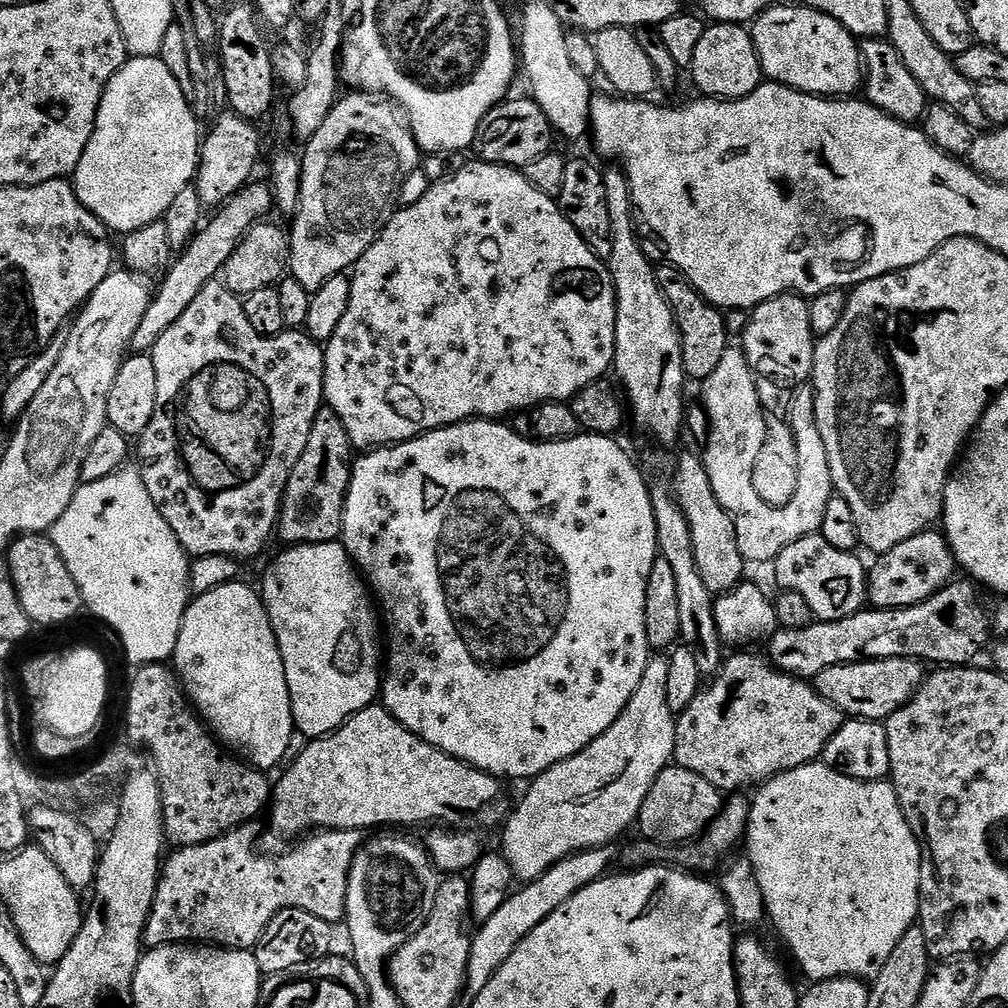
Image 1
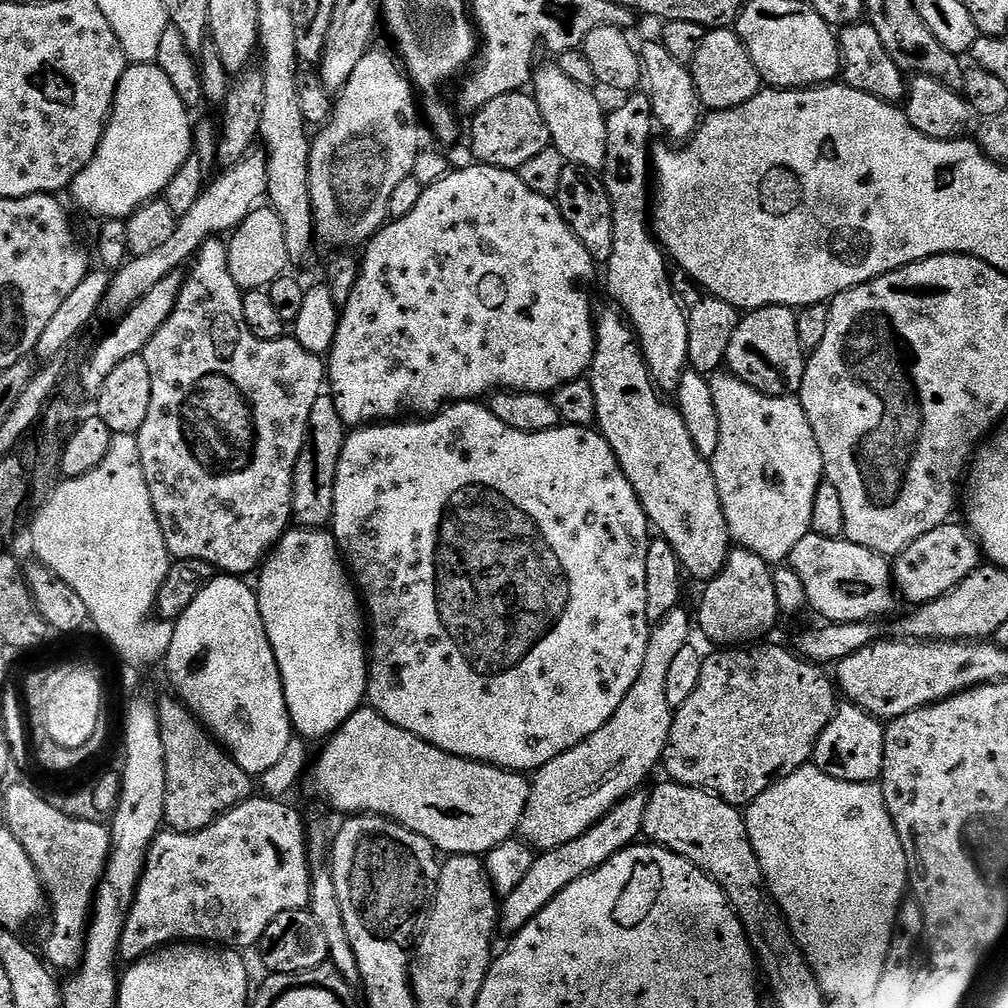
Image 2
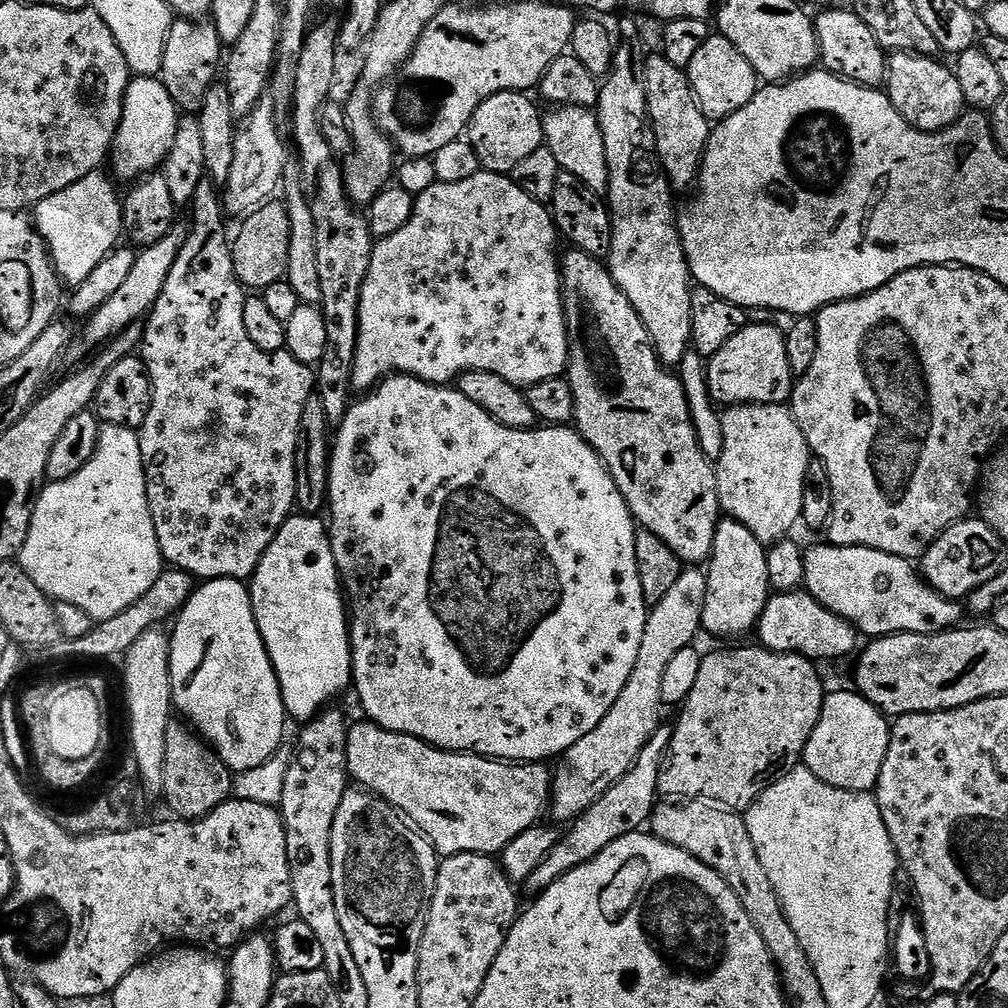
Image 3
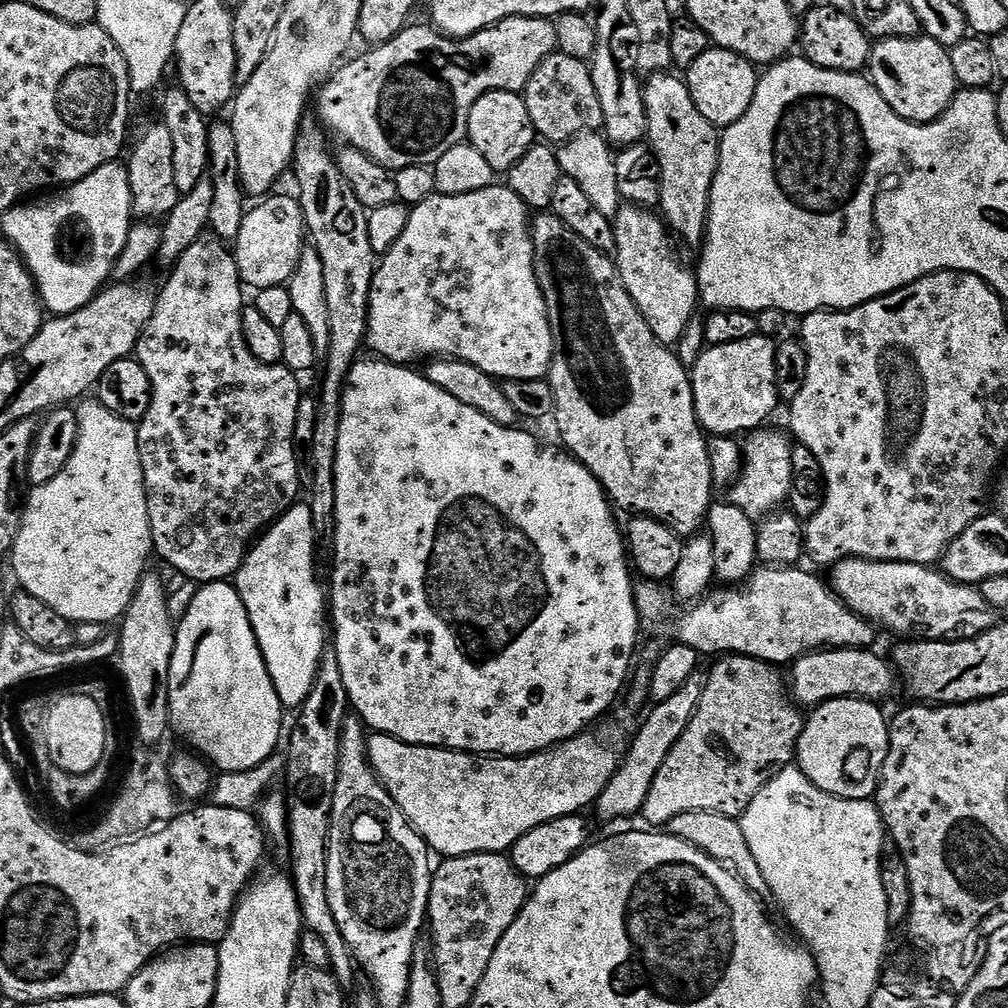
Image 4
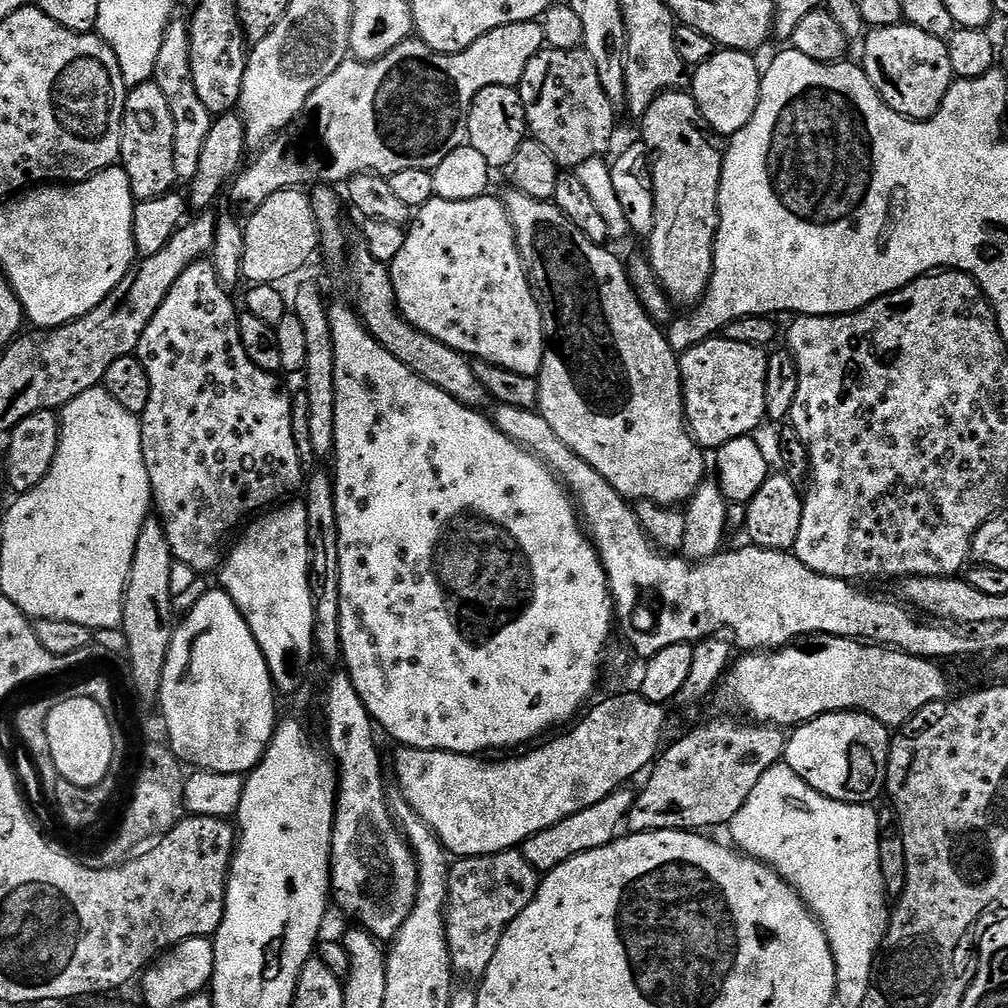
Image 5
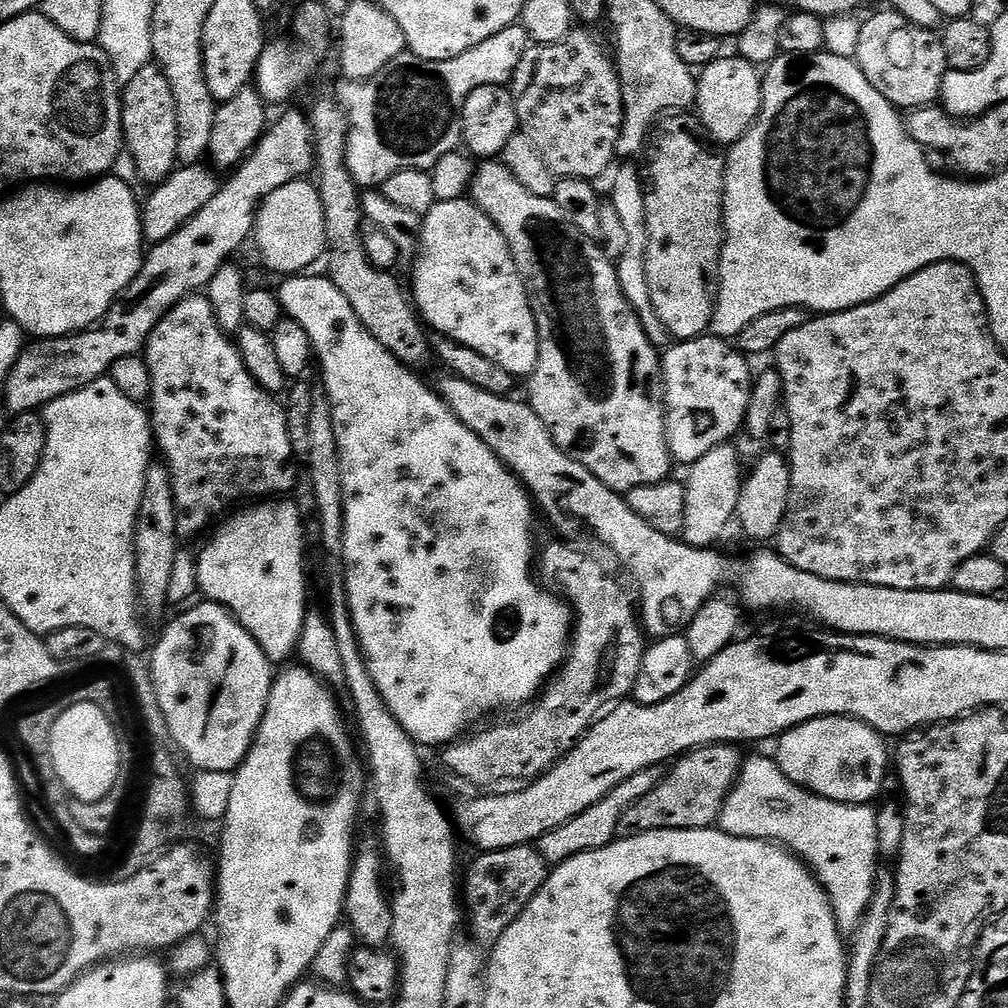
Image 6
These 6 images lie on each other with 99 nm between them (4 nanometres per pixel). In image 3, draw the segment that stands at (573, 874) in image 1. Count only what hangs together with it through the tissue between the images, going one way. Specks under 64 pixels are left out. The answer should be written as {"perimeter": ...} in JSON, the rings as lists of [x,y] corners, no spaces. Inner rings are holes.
{"perimeter":[[[662,726],[652,735],[650,742],[646,744],[631,770],[618,782],[614,782],[614,786],[610,790],[606,790],[606,794],[602,794],[602,798],[598,798],[598,802],[589,806],[581,814],[580,819],[569,827],[572,829],[568,833],[565,831],[561,835],[560,841],[554,846],[554,850],[548,852],[542,866],[538,866],[538,870],[534,870],[534,874],[530,874],[526,885],[527,891],[532,891],[532,894],[544,892],[554,882],[558,882],[558,878],[570,874],[570,870],[574,870],[578,866],[590,862],[598,854],[602,854],[602,850],[606,850],[606,846],[610,846],[610,842],[631,832],[641,831],[651,821],[652,812],[656,809],[660,796],[658,774],[662,770],[664,755],[668,753],[671,741],[672,728],[668,726]]]}

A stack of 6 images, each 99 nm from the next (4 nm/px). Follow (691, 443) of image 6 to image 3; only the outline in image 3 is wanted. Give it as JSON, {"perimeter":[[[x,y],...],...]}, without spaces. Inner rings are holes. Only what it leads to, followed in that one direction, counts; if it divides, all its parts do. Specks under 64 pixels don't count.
{"perimeter":[[[750,322],[741,332],[734,334],[718,354],[714,354],[707,361],[708,389],[712,399],[720,406],[733,404],[783,404],[787,405],[792,398],[794,377],[790,366],[788,353],[788,338],[783,331],[780,332],[772,324],[756,324]]]}

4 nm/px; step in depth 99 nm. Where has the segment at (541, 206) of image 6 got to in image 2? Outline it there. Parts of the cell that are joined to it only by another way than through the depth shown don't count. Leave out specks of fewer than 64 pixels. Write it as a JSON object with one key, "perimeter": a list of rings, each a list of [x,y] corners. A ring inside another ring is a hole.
{"perimeter":[[[611,311],[601,316],[599,313],[595,317],[596,349],[592,355],[592,365],[586,373],[586,379],[592,383],[594,390],[595,427],[606,438],[610,450],[614,450],[622,474],[626,474],[630,486],[634,486],[634,494],[648,515],[649,525],[655,531],[656,528],[660,531],[657,532],[659,539],[674,546],[674,554],[678,554],[681,569],[691,579],[693,576],[701,582],[712,581],[726,566],[728,554],[734,545],[726,514],[722,510],[722,498],[718,498],[718,486],[714,482],[711,463],[702,454],[698,454],[698,446],[694,446],[694,441],[686,431],[686,422],[682,422],[682,414],[675,403],[668,401],[667,404],[664,401],[667,399],[652,383],[652,376],[640,353],[640,343],[636,340],[631,324],[619,311]]]}

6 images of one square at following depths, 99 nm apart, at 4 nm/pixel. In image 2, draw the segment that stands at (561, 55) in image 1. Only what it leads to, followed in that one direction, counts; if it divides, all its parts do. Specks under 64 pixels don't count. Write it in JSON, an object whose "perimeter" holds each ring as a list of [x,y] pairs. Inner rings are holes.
{"perimeter":[[[556,62],[541,63],[534,73],[534,95],[550,130],[551,147],[557,148],[567,163],[600,170],[606,162],[606,108],[592,91],[591,87],[566,78]]]}

